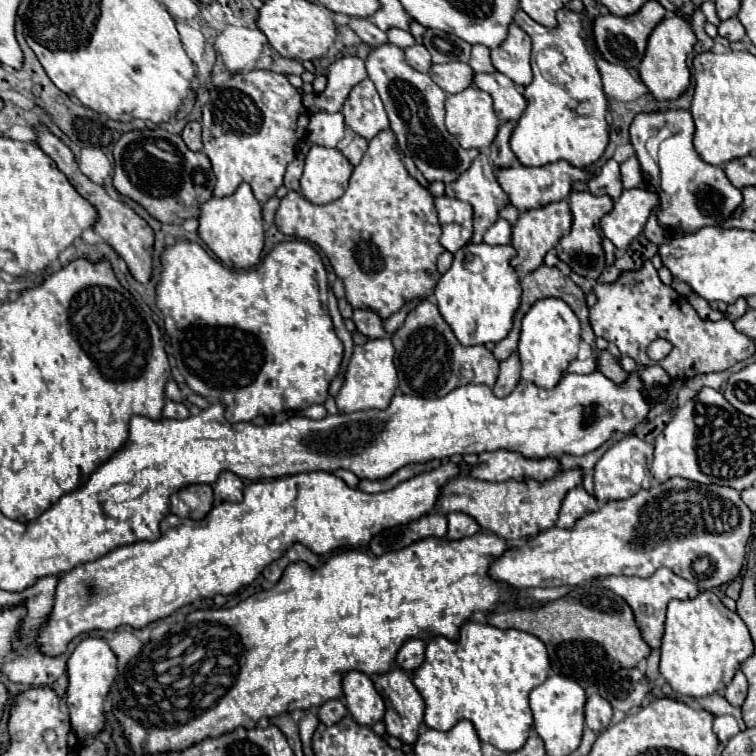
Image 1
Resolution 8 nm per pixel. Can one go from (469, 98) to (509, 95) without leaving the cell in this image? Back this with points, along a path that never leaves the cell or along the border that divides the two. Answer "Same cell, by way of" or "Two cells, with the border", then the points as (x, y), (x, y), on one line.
Two cells, with the border (472, 84), (492, 97), (496, 117), (501, 122)

